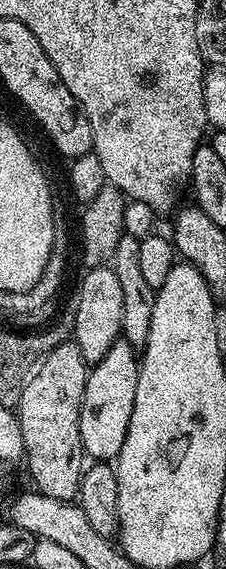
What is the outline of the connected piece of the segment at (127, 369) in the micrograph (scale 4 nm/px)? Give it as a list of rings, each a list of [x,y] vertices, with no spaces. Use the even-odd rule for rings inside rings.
[[[116,342],[88,371],[83,401],[79,411],[79,429],[83,451],[88,457],[101,462],[114,461],[125,442],[129,418],[137,398],[137,378],[141,364],[136,351],[125,342]]]

